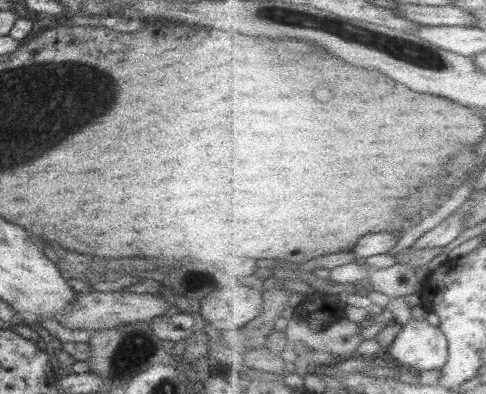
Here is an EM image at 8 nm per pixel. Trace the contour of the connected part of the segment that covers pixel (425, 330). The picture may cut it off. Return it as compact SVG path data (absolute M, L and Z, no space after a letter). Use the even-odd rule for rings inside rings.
M414 318L402 326L400 334L387 349L387 355L396 360L398 366L412 366L421 371L443 369L450 362L451 346L445 331L439 326L432 326L427 319Z

